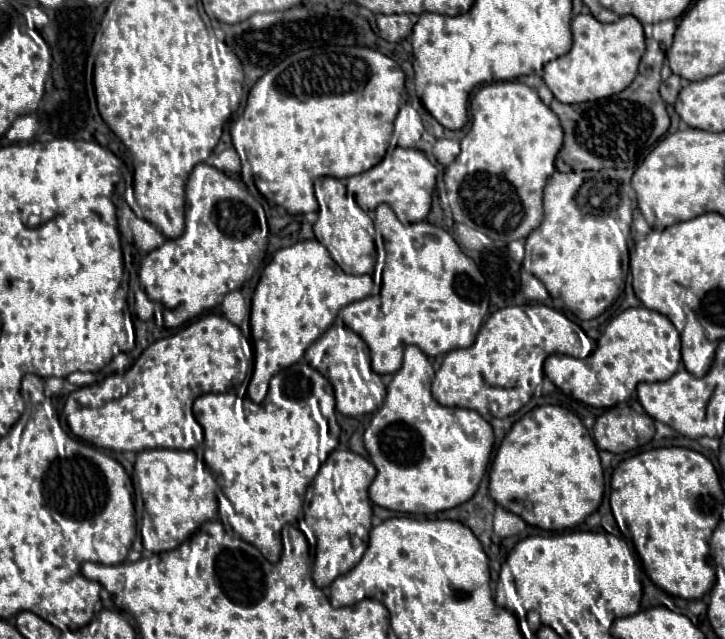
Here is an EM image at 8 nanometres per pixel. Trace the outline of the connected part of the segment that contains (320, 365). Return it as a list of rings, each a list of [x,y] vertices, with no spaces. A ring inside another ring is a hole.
[[[332,325],[320,339],[316,339],[306,349],[304,359],[332,383],[334,393],[336,393],[336,409],[342,415],[348,415],[348,417],[366,415],[382,405],[386,395],[386,386],[381,376],[371,367],[366,344],[346,325]]]

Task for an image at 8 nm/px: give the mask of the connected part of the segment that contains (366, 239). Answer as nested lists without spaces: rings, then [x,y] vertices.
[[[322,177],[316,181],[315,197],[318,202],[318,221],[314,223],[315,238],[330,251],[332,259],[340,265],[344,273],[350,275],[370,275],[374,287],[371,296],[380,301],[380,289],[384,279],[384,265],[386,265],[386,249],[382,237],[376,237],[374,223],[364,207],[356,203],[352,195],[348,195],[346,181],[334,177]]]

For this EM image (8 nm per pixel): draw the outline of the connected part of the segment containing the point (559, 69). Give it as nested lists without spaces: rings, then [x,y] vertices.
[[[578,15],[572,21],[572,37],[574,37],[572,49],[566,55],[544,65],[544,83],[548,85],[548,89],[554,93],[554,97],[560,103],[572,105],[572,103],[604,99],[604,97],[624,91],[624,87],[632,83],[638,71],[640,57],[644,55],[644,31],[642,31],[640,21],[634,15],[624,15],[614,23],[600,23],[592,15]]]

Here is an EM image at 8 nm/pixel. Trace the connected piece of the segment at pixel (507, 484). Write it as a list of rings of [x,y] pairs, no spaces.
[[[542,405],[534,407],[520,421],[512,425],[490,469],[490,497],[506,511],[520,515],[528,525],[544,531],[566,531],[584,523],[584,519],[598,509],[604,495],[604,475],[598,457],[598,447],[582,425],[582,421],[564,407]]]

